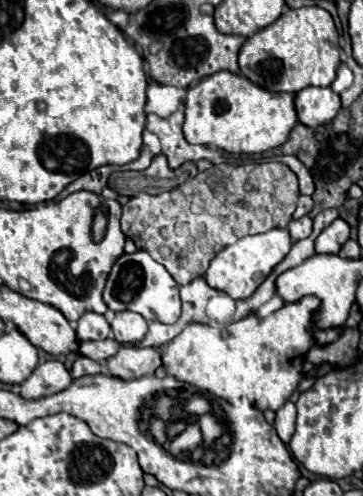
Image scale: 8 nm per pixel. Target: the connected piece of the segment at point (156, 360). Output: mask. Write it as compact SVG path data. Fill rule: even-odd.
M122 346L116 356L106 362L110 374L132 380L154 374L162 366L162 354L158 348L138 348L138 346Z

